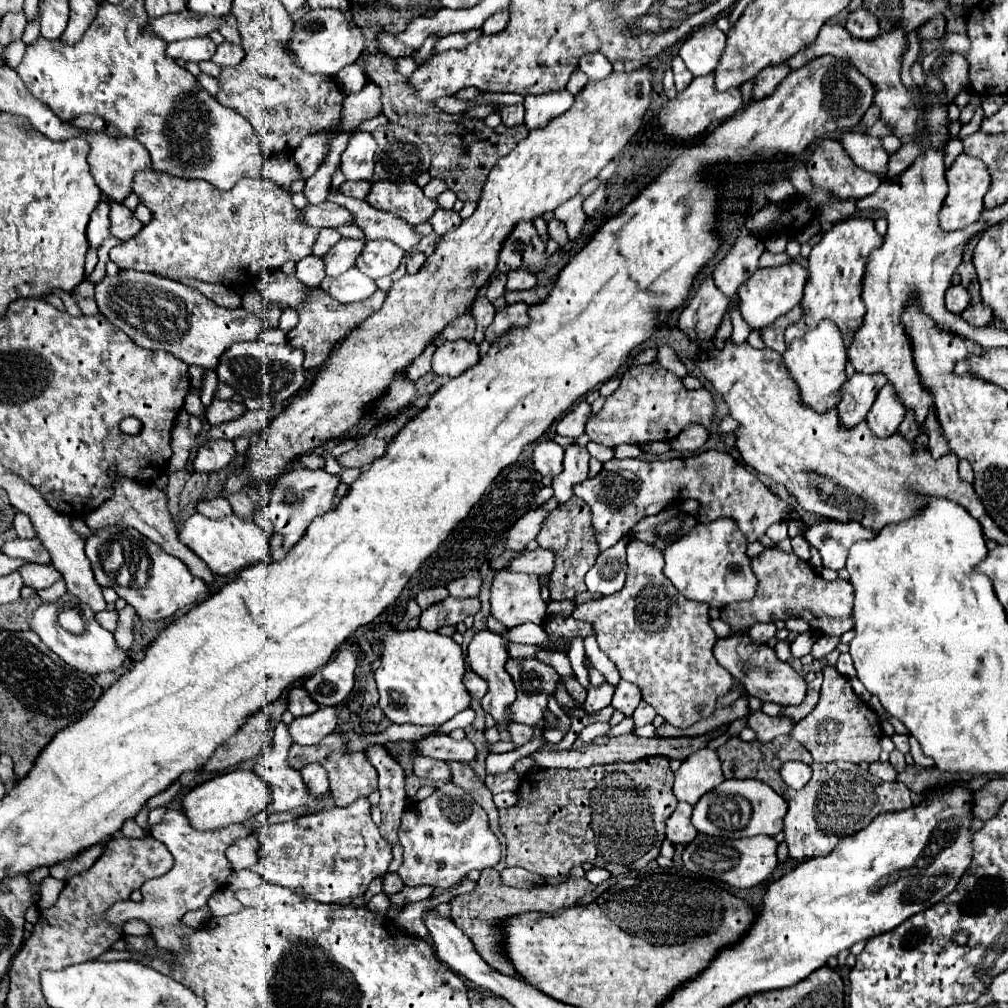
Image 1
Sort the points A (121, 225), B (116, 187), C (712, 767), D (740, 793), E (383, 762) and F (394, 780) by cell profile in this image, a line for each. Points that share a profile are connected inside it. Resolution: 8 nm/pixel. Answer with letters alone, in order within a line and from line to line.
A
B
C
D
E F

